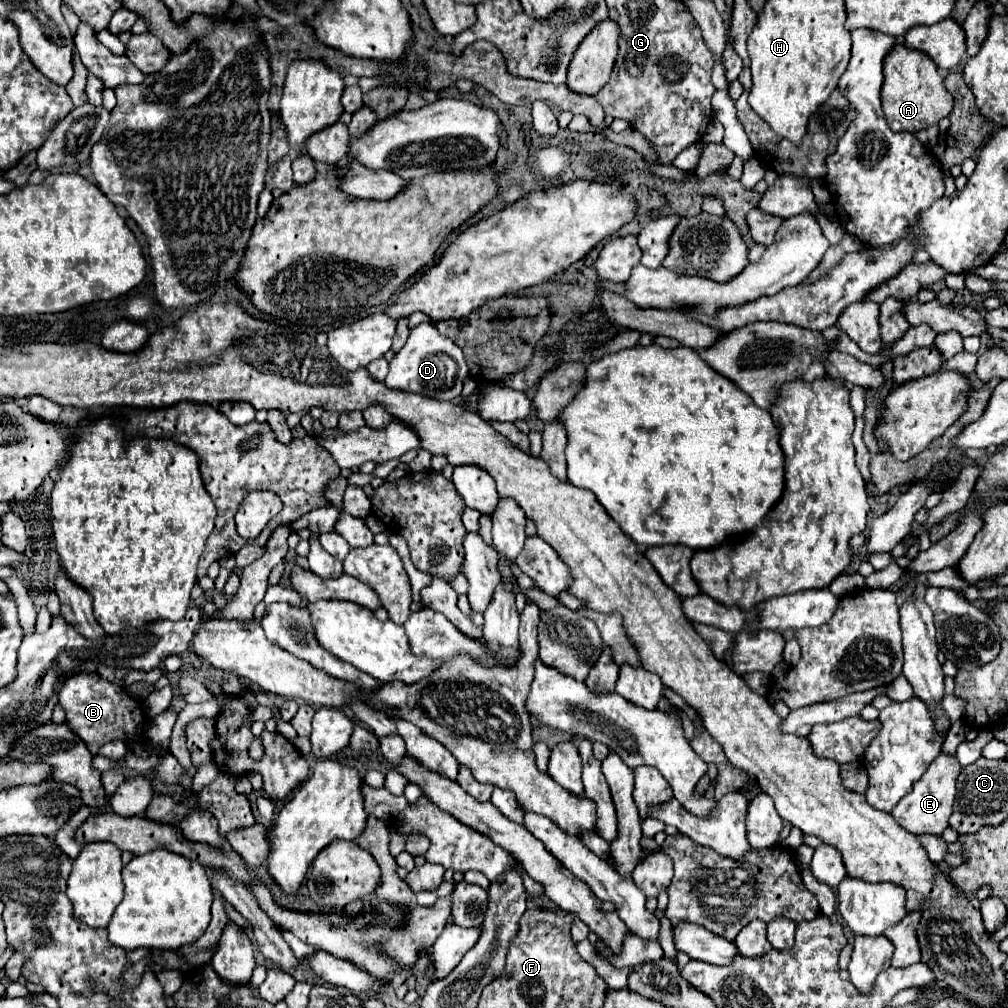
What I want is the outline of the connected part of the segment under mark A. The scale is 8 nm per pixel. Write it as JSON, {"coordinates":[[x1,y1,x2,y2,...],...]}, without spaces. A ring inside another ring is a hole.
{"coordinates":[[898,42,896,50,892,50,888,54,888,60,884,60,884,86,880,100,888,126,896,132,910,134,938,124,952,112,954,106,954,98,944,88,944,76,938,72,936,64,924,56,924,52,910,50,902,42]]}

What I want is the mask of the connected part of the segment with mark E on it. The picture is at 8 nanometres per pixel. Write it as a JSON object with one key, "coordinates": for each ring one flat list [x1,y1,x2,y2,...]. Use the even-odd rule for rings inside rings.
{"coordinates":[[940,754,930,764,930,768,926,770,926,774,914,784,912,792,906,794,896,804,896,808,892,810,892,816,898,820,898,824,902,824,908,832,912,832,916,836,922,836,922,834,936,834,936,836,940,836,944,832,944,828,948,826,948,818,952,814,958,772,960,772,958,760,954,756]]}

